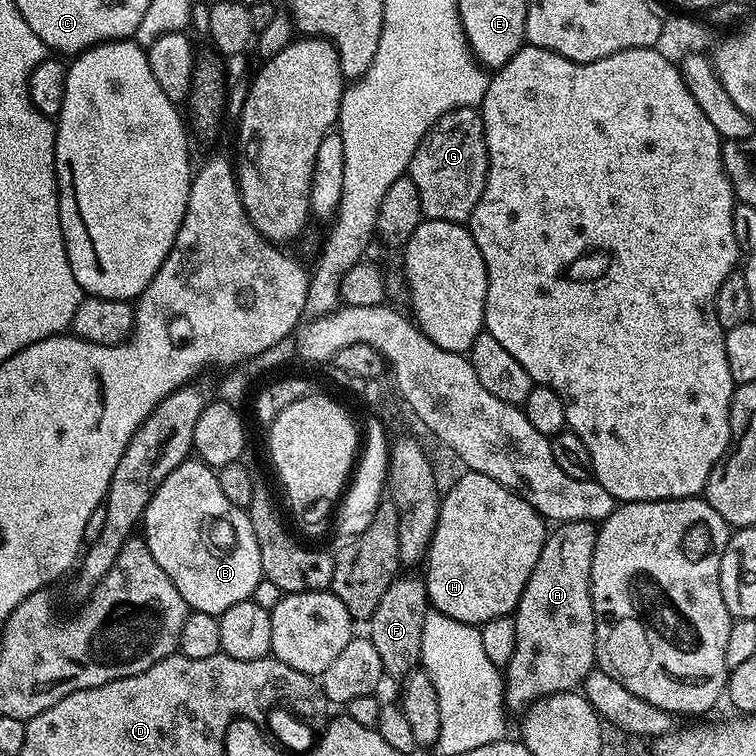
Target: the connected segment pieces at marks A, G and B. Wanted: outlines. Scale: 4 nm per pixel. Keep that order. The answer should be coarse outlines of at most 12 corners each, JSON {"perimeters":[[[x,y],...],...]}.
{"perimeters":[[[557,523],[514,613],[504,707],[597,667],[598,528]],[[447,112],[407,175],[427,219],[464,224],[488,177],[484,120]],[[199,458],[166,474],[142,539],[219,617],[264,571],[248,513]]]}

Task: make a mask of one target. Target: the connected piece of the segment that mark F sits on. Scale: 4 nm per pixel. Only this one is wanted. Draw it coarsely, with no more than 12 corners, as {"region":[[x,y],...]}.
{"region":[[398,576],[366,629],[387,677],[420,661],[423,577]]}

